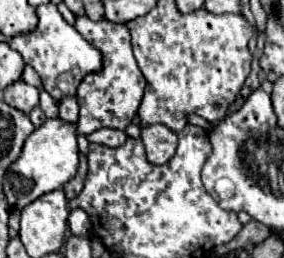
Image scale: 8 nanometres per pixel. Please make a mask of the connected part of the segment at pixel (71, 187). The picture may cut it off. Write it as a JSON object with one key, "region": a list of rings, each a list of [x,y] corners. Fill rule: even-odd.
{"region":[[[80,153],[80,165],[78,165],[78,173],[74,179],[70,179],[66,185],[64,185],[64,193],[68,199],[74,199],[80,191],[82,191],[82,185],[84,185],[84,179],[86,179],[86,155]]]}

